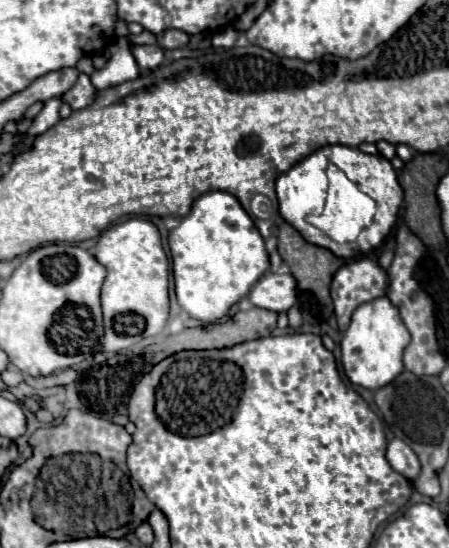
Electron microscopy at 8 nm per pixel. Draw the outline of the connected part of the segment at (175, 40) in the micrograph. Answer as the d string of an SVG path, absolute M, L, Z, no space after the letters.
M165 30L157 36L159 44L165 48L165 50L175 50L175 48L183 48L187 46L189 42L189 34L183 32L183 30Z

